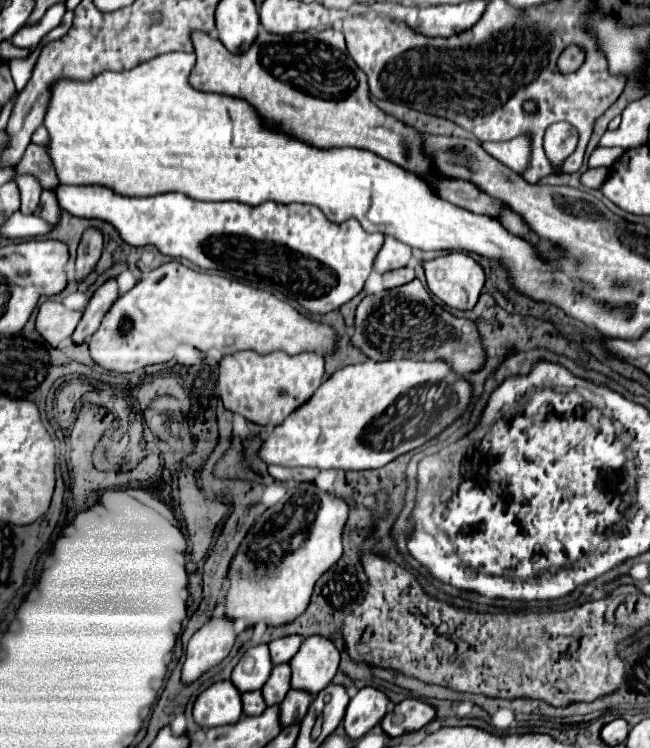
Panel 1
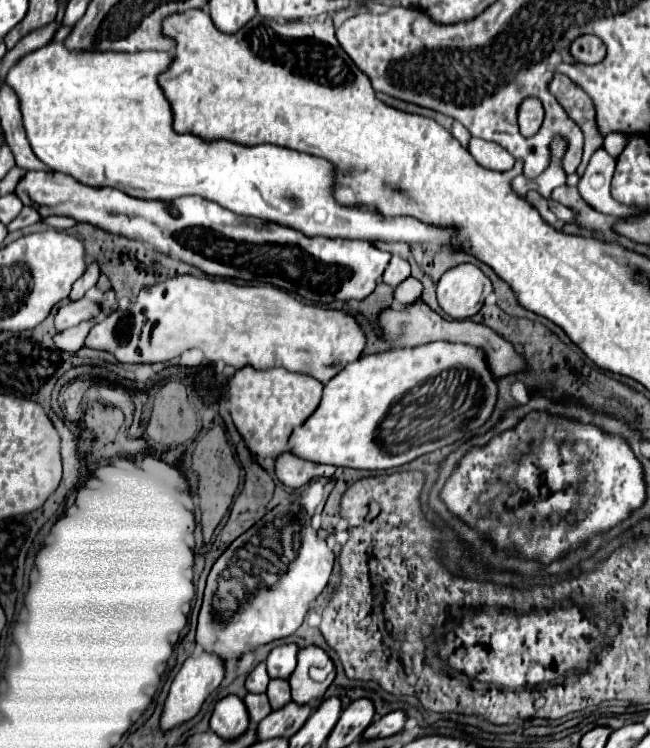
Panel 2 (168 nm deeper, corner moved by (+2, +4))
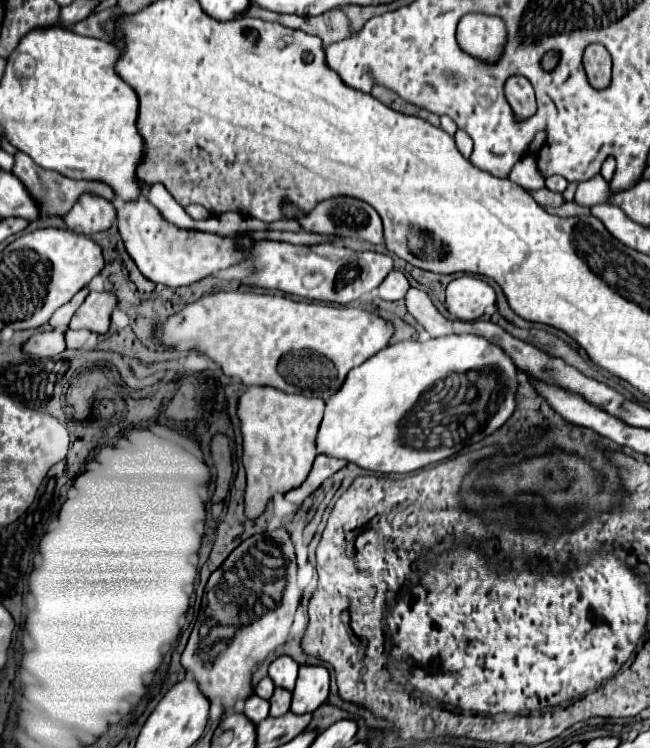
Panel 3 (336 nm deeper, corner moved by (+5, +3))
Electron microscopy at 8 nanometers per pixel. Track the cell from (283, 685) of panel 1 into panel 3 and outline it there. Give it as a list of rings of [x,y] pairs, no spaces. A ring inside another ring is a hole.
[[[275,687],[275,693],[273,697],[269,699],[271,703],[271,717],[279,717],[283,713],[289,711],[289,705],[291,705],[291,691],[283,689],[283,687]]]

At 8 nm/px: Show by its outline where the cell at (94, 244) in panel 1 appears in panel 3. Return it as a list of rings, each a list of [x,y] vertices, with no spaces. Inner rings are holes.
[[[83,287],[69,303],[65,303],[49,321],[51,327],[67,327],[69,325],[69,319],[73,317],[73,313],[77,311],[77,307],[83,303],[83,299],[89,295],[89,287]]]

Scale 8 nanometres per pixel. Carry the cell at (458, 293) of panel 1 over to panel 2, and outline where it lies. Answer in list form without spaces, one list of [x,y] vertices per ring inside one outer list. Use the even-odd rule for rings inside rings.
[[[460,264],[448,270],[436,286],[442,310],[454,320],[468,320],[478,314],[490,292],[492,282],[474,264]]]

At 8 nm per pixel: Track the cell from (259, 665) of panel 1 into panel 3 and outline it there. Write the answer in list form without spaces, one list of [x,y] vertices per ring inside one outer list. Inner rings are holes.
[[[263,677],[263,679],[259,681],[259,685],[255,687],[255,695],[263,697],[263,699],[269,699],[269,697],[271,697],[271,693],[273,693],[273,689],[275,689],[273,681],[271,681],[269,677]]]

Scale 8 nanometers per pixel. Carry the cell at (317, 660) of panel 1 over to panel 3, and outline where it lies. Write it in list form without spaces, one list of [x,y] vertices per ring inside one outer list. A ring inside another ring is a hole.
[[[299,665],[299,677],[293,689],[291,711],[297,715],[313,713],[327,699],[327,695],[329,695],[329,671],[323,665]]]

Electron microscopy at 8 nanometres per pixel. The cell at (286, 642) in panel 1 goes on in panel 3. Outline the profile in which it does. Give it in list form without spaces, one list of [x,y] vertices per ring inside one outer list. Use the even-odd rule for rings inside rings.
[[[279,655],[269,665],[269,677],[273,679],[273,683],[277,687],[293,691],[295,679],[297,679],[297,669],[299,669],[299,665],[289,655]]]

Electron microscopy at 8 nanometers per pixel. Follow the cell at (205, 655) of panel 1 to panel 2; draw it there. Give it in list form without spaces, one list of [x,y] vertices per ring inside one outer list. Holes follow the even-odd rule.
[[[200,652],[198,656],[190,656],[182,664],[180,672],[176,674],[176,678],[170,686],[170,692],[168,692],[168,698],[166,698],[162,716],[160,716],[160,730],[170,732],[170,730],[180,728],[182,724],[194,720],[198,716],[198,712],[202,710],[202,704],[208,700],[208,696],[212,692],[216,692],[222,678],[224,678],[224,662],[218,656],[208,654],[208,652]]]

